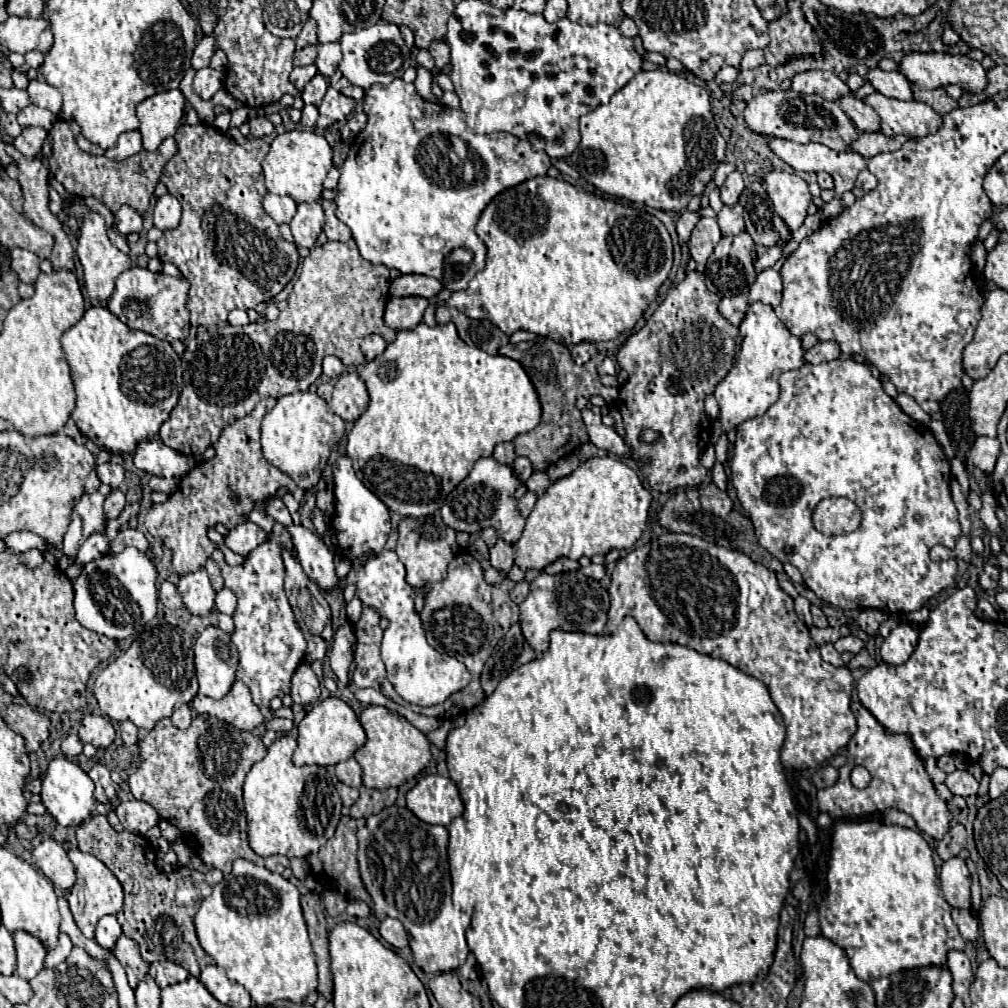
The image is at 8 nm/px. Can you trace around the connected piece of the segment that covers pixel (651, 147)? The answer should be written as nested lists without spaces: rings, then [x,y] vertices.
[[[641,70],[611,96],[609,104],[585,114],[581,118],[581,142],[571,154],[571,166],[603,194],[667,212],[681,212],[693,196],[701,196],[723,160],[725,140],[715,126],[707,90],[669,70]]]

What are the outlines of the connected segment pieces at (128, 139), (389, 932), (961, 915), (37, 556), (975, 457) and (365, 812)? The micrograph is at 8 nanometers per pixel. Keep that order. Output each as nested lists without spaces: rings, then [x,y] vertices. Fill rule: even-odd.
[[[131,130],[131,132],[125,132],[119,136],[119,142],[115,148],[109,148],[105,152],[105,156],[109,160],[125,160],[137,152],[143,150],[143,144],[141,144],[141,134],[139,130]]]
[[[385,918],[379,926],[379,934],[395,948],[407,948],[409,946],[409,936],[407,936],[403,924],[395,918]]]
[[[953,908],[953,910],[951,910],[951,916],[953,916],[953,922],[957,924],[961,936],[963,936],[967,942],[975,942],[977,936],[979,936],[979,922],[977,922],[975,914],[973,914],[971,910]]]
[[[27,550],[27,552],[19,554],[19,560],[27,568],[35,568],[35,566],[41,566],[43,564],[43,552],[39,552],[39,550]]]
[[[979,436],[971,448],[971,460],[973,464],[983,470],[985,474],[991,474],[993,468],[995,468],[995,462],[997,462],[997,456],[999,456],[999,442],[997,438],[985,438],[985,436]]]
[[[359,788],[361,796],[359,800],[351,806],[349,816],[351,818],[367,818],[371,814],[381,812],[383,808],[391,806],[397,798],[397,788],[387,788],[387,790],[373,790],[373,788]]]

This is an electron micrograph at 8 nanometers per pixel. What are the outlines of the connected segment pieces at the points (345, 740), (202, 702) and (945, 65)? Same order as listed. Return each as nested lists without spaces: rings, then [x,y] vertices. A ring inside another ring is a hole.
[[[335,696],[325,698],[323,702],[309,708],[305,718],[297,724],[299,736],[297,736],[297,750],[293,754],[295,766],[305,764],[317,764],[317,766],[333,766],[347,758],[351,758],[363,744],[365,744],[365,732],[359,724],[357,714]]]
[[[237,680],[233,684],[231,692],[225,698],[213,700],[203,694],[197,694],[193,698],[191,706],[199,714],[211,714],[219,720],[233,724],[239,730],[255,730],[265,720],[261,708],[251,700],[251,692],[245,686],[245,682],[241,682],[241,680]]]
[[[909,52],[903,56],[903,60],[899,62],[899,72],[915,86],[919,88],[943,88],[949,84],[957,84],[961,86],[965,92],[981,92],[987,86],[987,74],[983,70],[983,66],[977,60],[971,60],[969,56],[963,54],[949,54],[949,52]]]

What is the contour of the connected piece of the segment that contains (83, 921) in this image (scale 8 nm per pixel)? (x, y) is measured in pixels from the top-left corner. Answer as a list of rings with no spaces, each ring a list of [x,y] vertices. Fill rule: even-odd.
[[[71,848],[69,860],[75,866],[77,882],[71,890],[65,892],[65,898],[69,902],[69,908],[73,912],[73,918],[75,918],[75,924],[79,926],[79,930],[85,934],[85,938],[93,938],[99,918],[103,918],[107,914],[117,914],[123,908],[123,888],[121,888],[121,882],[117,880],[117,876],[93,854],[85,854],[77,848]]]

